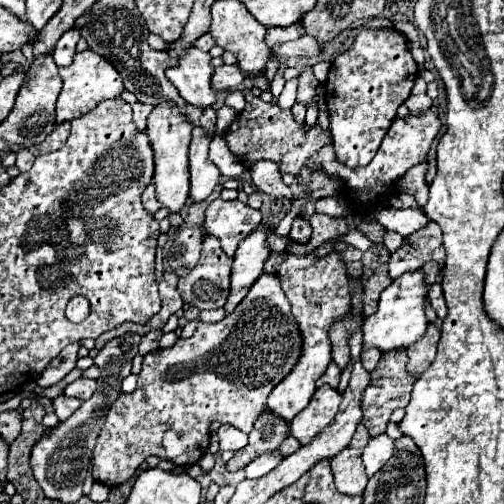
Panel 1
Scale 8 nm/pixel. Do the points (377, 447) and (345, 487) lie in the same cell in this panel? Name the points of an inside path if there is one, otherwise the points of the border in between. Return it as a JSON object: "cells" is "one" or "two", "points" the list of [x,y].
{"cells":"two","points":[[368,478],[362,460],[362,454],[365,450],[365,447],[367,446],[367,443],[369,443],[369,441],[372,438]]}

